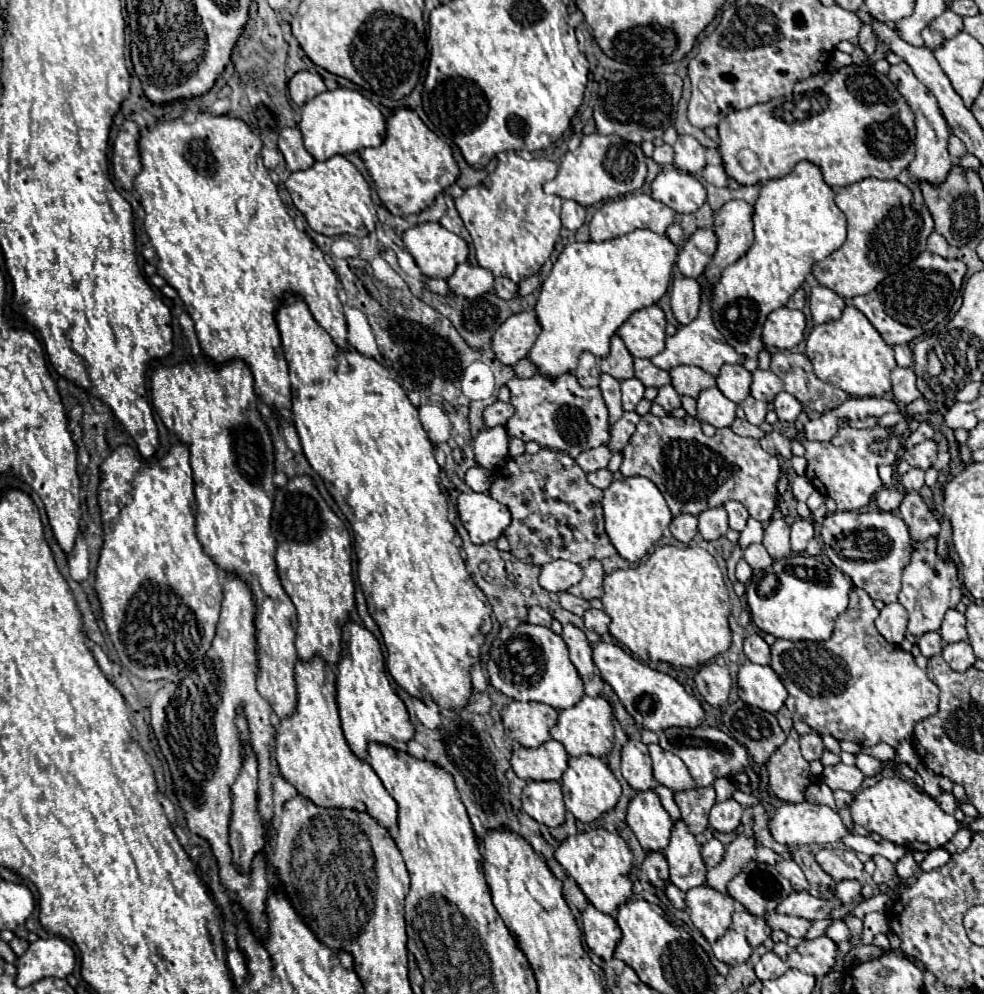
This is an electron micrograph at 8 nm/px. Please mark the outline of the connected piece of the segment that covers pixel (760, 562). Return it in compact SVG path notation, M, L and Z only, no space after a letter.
M750 545L746 551L744 551L744 561L752 567L752 569L766 569L772 565L772 559L766 551L764 545Z

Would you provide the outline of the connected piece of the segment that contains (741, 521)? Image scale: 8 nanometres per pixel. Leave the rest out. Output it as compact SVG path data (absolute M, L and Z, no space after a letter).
M728 501L728 503L724 503L724 509L730 515L730 527L734 531L742 531L746 527L748 517L750 517L748 511L746 511L746 507L740 501Z

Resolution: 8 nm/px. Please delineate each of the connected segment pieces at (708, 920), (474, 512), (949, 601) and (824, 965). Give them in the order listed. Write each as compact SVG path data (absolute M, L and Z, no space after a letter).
M700 885L686 893L686 909L694 927L700 929L700 933L712 945L730 929L734 899L724 897L706 885Z
M462 493L458 497L458 513L476 545L494 543L512 521L508 507L488 493Z
M928 539L926 543L912 545L912 561L902 573L902 591L898 595L898 603L908 611L908 633L920 637L928 631L940 631L940 623L948 609L954 609L960 603L962 589L958 583L956 565L948 559L940 559L936 555L936 539Z
M822 935L814 941L802 941L790 953L790 959L786 959L786 965L796 967L812 977L824 977L832 971L836 963L836 955L838 955L836 943Z

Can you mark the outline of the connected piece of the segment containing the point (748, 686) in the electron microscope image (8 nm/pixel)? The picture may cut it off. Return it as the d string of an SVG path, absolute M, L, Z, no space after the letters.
M746 661L738 671L738 697L744 703L760 707L768 713L776 713L784 705L788 693L768 665Z

